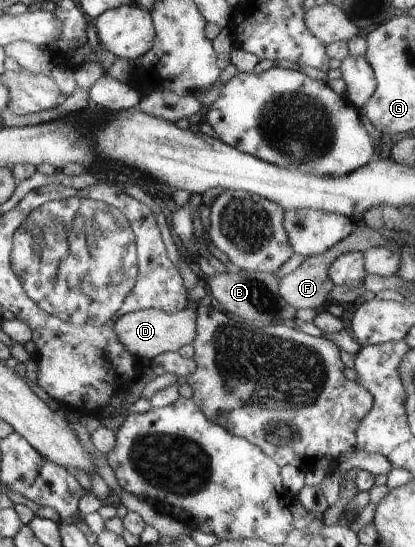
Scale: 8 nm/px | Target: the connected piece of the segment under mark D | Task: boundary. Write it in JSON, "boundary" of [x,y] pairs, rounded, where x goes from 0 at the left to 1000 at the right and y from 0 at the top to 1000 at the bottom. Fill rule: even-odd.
{"boundary":[[[446,563],[434,570],[402,570],[373,565],[347,565],[292,578],[272,596],[287,625],[320,644],[335,656],[369,658],[405,642],[431,642],[441,633],[465,627],[475,614],[470,570]]]}

